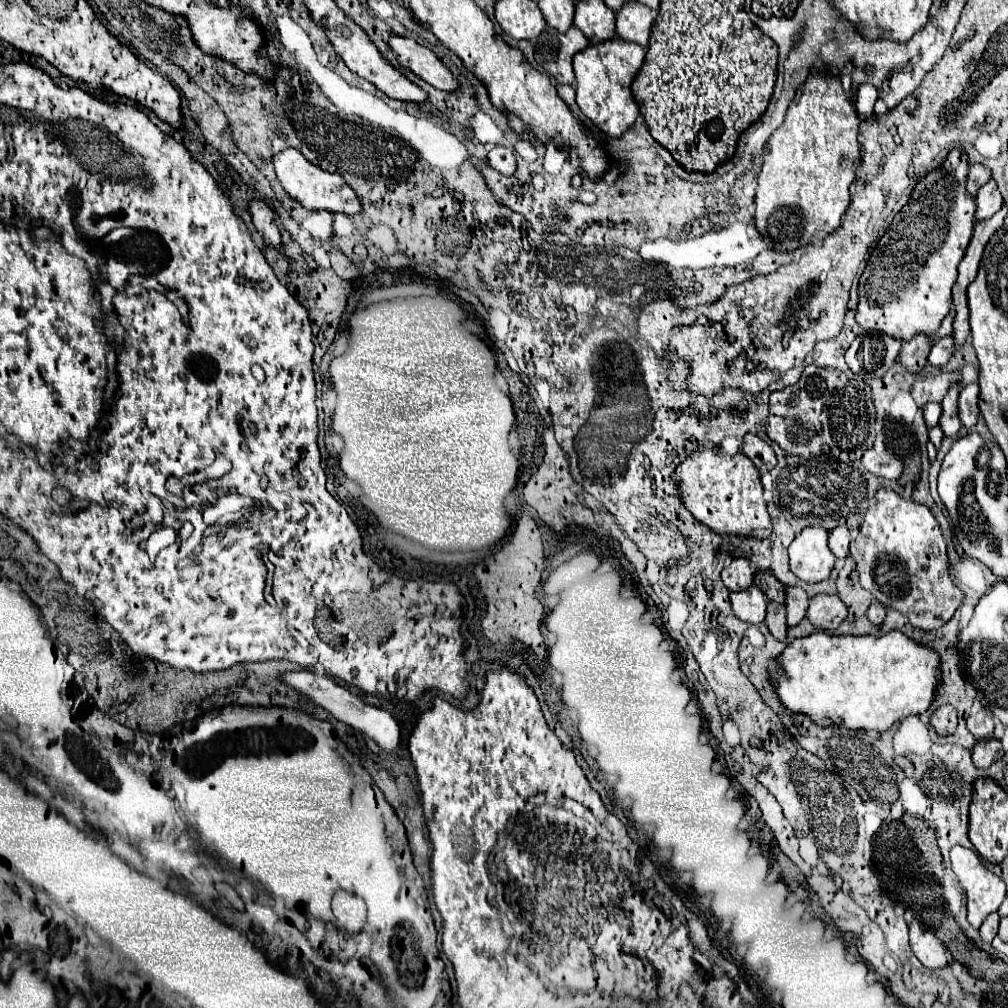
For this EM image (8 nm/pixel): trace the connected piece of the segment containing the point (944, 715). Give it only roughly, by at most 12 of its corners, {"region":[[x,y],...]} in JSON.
{"region":[[951,705],[933,711],[929,723],[937,735],[951,735],[957,711]]}

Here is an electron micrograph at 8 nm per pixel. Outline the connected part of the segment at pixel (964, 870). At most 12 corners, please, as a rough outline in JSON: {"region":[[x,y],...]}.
{"region":[[951,849],[967,897],[967,921],[979,929],[1003,903],[1005,883],[977,853]]}

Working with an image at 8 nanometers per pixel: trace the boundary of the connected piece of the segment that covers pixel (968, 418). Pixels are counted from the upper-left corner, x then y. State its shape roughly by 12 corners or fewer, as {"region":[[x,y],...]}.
{"region":[[979,385],[961,389],[957,409],[961,427],[973,429],[979,417]]}

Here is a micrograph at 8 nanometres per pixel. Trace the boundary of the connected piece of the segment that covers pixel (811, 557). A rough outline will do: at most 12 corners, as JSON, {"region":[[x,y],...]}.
{"region":[[807,527],[789,545],[801,581],[829,577],[835,557],[821,527]]}

